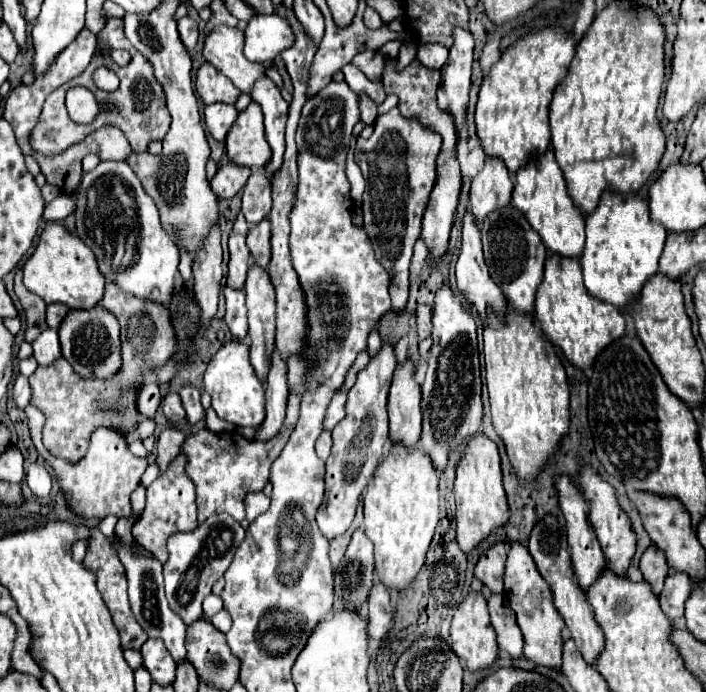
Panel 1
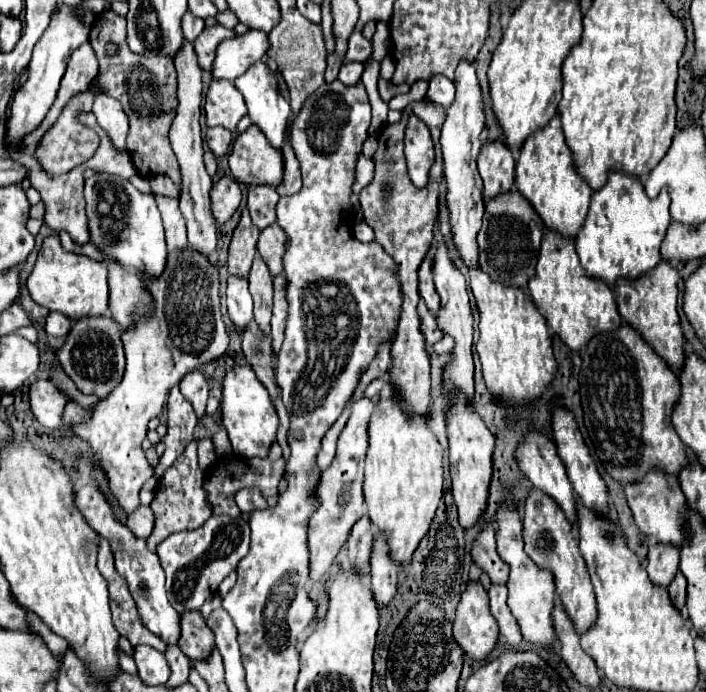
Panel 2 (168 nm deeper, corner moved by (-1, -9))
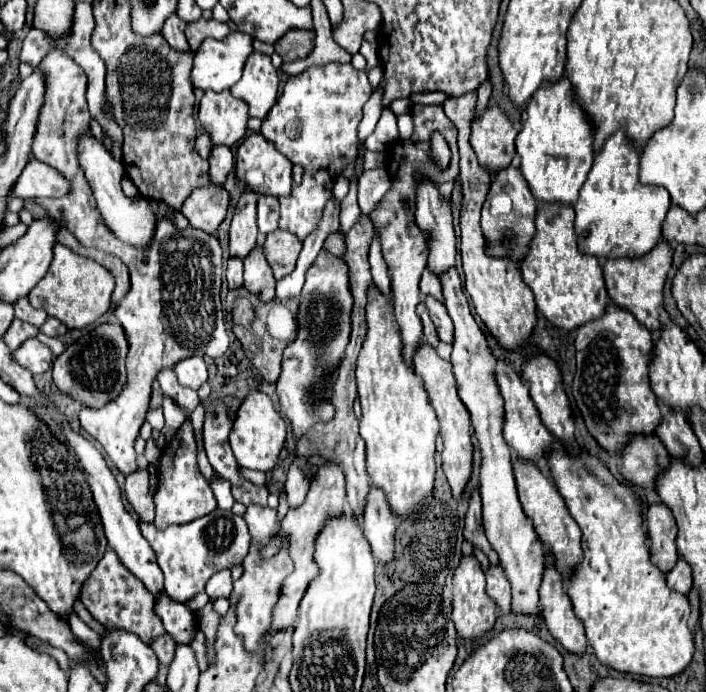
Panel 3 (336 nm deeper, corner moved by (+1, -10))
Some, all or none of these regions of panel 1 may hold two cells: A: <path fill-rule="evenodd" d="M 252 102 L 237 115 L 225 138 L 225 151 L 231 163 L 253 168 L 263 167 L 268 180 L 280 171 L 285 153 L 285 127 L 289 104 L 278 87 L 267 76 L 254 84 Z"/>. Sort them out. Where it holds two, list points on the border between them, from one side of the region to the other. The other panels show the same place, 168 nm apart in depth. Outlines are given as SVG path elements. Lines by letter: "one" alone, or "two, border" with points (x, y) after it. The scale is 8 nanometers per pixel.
A: two, border (252, 100), (260, 107), (264, 138), (270, 150), (270, 156), (262, 166)

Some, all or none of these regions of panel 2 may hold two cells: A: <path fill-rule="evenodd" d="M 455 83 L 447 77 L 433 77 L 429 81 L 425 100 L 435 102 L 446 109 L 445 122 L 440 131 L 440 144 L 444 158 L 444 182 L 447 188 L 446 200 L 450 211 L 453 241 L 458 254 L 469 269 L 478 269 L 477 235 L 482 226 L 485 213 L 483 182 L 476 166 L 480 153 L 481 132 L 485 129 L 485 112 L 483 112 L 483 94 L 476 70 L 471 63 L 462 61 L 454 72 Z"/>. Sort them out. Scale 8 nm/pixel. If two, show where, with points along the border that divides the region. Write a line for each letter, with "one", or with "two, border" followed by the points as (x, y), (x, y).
A: two, border (454, 83), (454, 100), (446, 109)

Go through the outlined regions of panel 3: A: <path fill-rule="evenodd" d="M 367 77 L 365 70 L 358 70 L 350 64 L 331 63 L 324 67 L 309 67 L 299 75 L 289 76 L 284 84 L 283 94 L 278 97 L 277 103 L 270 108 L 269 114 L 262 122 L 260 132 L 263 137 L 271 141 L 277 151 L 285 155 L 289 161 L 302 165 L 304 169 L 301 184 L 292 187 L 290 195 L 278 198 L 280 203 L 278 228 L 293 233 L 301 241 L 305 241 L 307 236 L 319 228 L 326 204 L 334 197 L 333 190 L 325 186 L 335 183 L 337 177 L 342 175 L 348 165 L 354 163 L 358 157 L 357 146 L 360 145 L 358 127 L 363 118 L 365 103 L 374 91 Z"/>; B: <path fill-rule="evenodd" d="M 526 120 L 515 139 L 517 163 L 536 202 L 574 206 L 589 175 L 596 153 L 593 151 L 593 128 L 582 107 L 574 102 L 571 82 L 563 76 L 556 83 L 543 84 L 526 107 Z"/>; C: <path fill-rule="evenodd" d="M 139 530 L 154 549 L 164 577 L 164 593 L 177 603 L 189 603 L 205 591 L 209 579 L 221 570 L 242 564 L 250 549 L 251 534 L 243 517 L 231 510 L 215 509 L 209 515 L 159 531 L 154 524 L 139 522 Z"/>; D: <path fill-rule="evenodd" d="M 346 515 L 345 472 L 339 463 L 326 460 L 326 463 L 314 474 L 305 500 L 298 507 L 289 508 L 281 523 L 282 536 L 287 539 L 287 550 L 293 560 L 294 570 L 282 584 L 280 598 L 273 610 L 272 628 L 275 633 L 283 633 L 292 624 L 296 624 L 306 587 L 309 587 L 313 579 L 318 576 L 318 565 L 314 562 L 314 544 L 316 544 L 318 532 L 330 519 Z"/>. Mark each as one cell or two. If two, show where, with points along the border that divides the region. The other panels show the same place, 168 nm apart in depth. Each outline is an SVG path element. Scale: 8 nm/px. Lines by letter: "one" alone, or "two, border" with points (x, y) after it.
A: one
B: one
C: one
D: one

